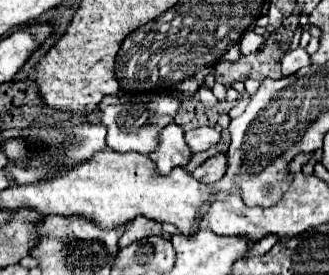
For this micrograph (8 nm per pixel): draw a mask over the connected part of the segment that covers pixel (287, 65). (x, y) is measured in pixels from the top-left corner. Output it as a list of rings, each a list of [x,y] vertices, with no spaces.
[[[301,47],[289,51],[289,53],[283,57],[283,61],[281,61],[283,75],[291,75],[291,73],[299,71],[299,69],[305,67],[305,65],[311,65],[311,61],[309,61],[309,53],[307,53],[305,49],[301,49]]]

